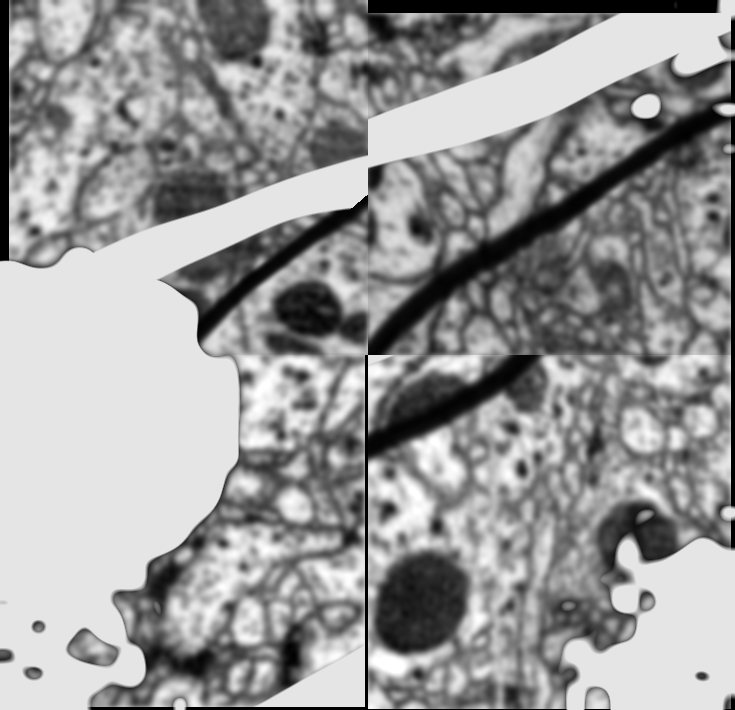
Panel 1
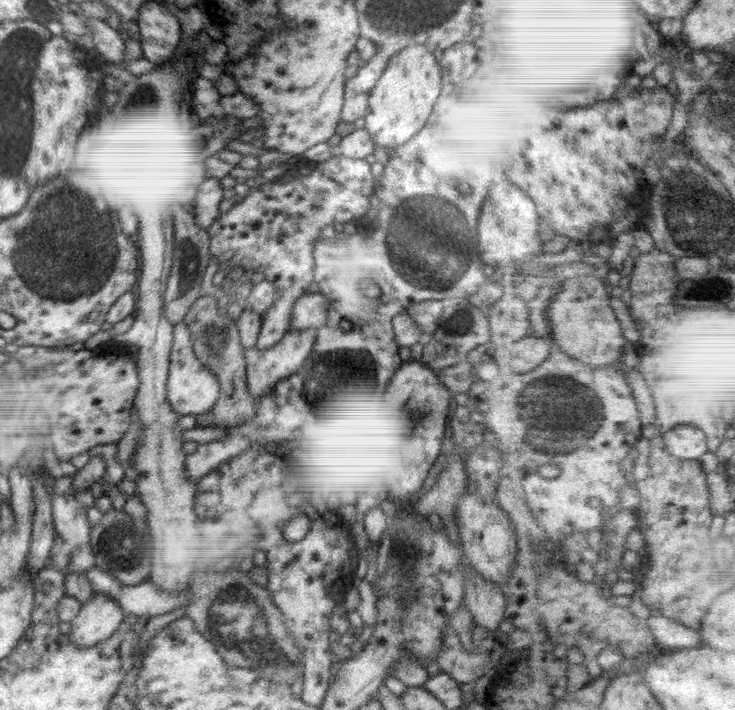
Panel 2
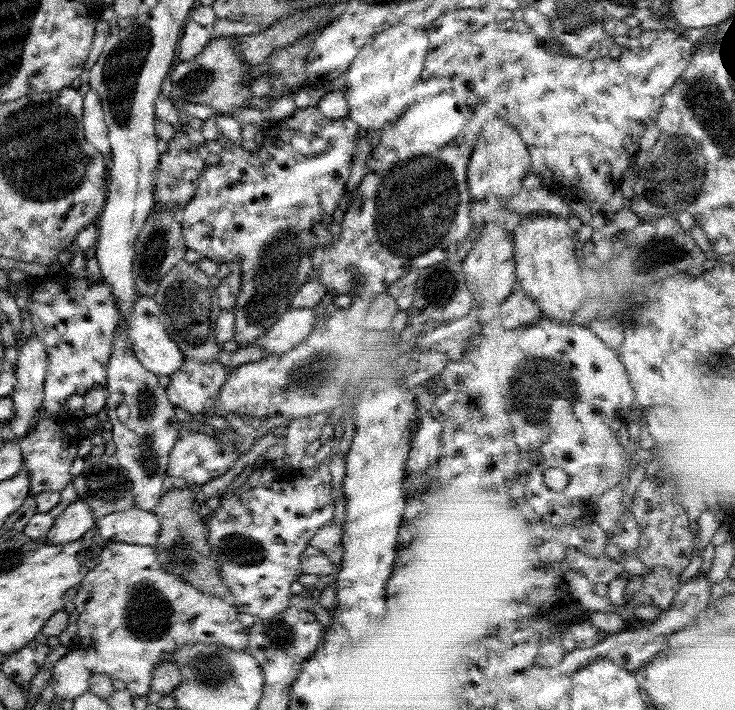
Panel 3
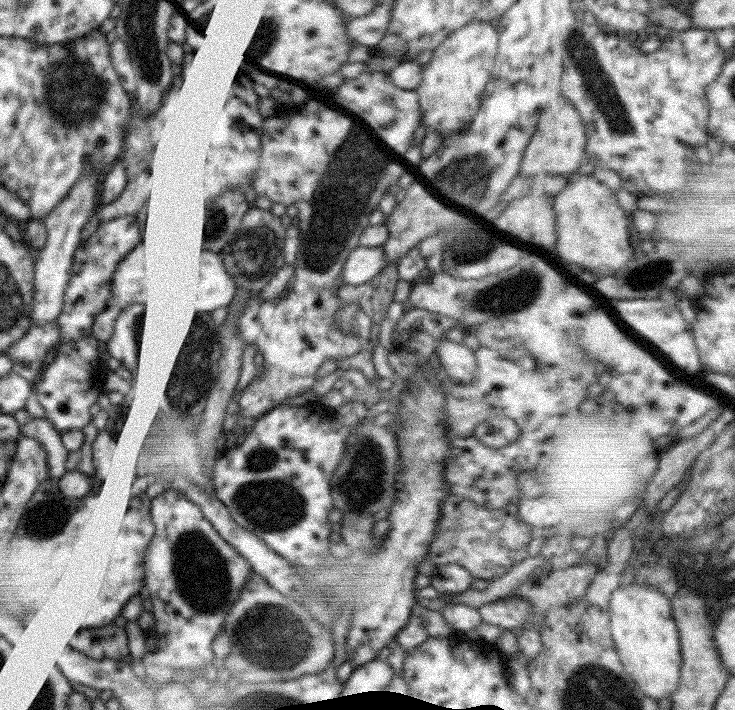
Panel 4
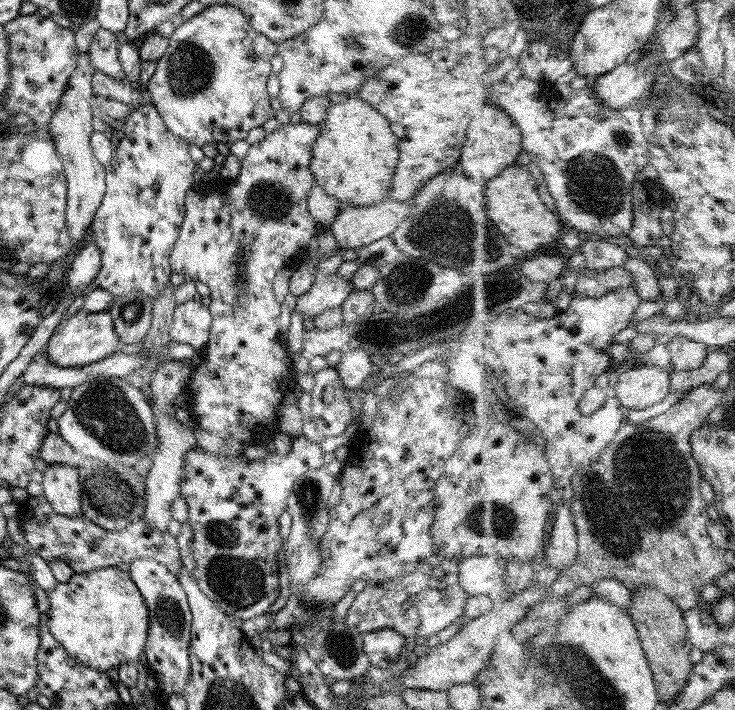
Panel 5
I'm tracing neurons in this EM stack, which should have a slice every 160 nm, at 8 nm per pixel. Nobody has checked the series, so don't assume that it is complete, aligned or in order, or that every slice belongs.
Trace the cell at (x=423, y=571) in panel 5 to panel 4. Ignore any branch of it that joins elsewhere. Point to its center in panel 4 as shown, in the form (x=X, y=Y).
(x=489, y=543)

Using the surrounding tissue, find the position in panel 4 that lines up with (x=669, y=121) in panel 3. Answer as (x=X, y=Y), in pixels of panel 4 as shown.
(x=719, y=111)

